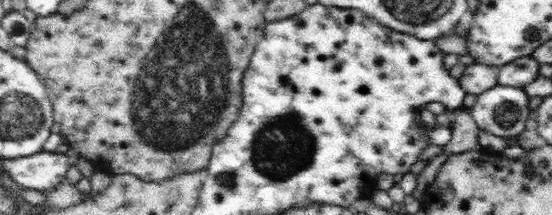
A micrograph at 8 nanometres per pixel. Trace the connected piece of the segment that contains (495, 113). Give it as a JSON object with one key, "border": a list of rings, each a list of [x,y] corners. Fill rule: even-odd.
{"border":[[[496,84],[485,89],[471,107],[481,131],[496,138],[510,138],[526,127],[530,111],[521,88]]]}

